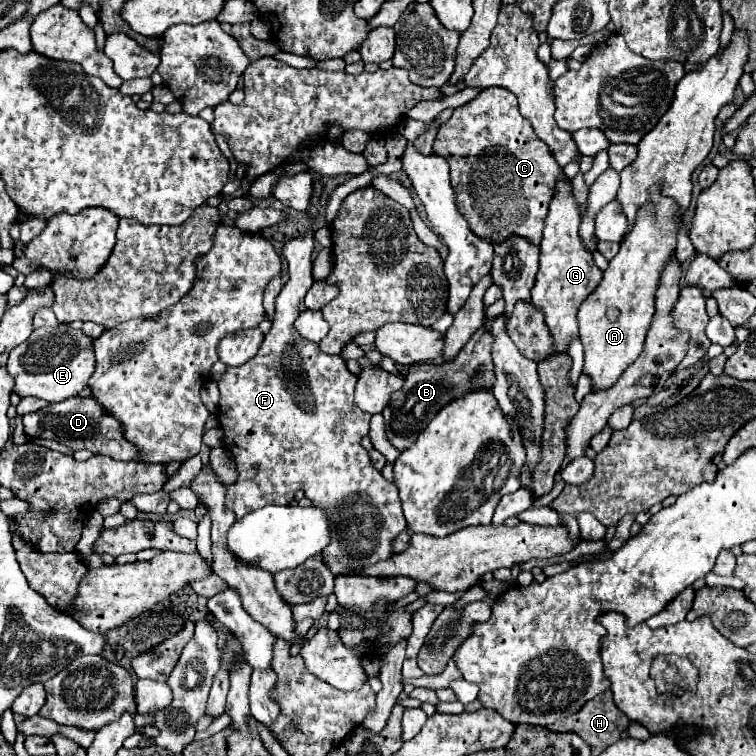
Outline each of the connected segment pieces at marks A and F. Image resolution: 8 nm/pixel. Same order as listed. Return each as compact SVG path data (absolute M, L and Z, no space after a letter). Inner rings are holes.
M654 187L650 205L640 209L634 229L622 241L618 255L604 271L604 279L596 287L596 293L580 305L578 327L584 347L582 373L592 379L592 391L612 387L626 367L630 367L642 353L646 331L654 313L654 291L668 255L674 255L676 251L676 233L680 223L676 201L662 197L660 189Z
M314 229L288 241L280 255L288 261L290 279L276 297L276 313L272 329L264 335L258 353L240 367L228 367L218 381L220 407L218 421L226 433L224 447L230 449L238 465L238 481L226 487L226 505L244 517L264 505L288 505L296 491L304 491L312 505L326 509L332 521L330 545L322 551L322 559L334 575L360 575L364 567L378 561L386 561L394 555L392 541L406 529L406 521L400 509L398 489L390 481L384 481L382 473L370 463L368 451L362 449L360 439L368 435L370 415L356 407L354 387L356 375L346 367L340 355L326 355L318 343L306 341L294 329L294 321L300 315L300 301L314 283L312 279L312 251L314 251Z

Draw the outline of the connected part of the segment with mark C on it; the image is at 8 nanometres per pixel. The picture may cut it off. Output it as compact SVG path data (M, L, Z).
M484 89L476 99L456 107L454 115L438 129L434 153L442 155L450 165L458 211L474 235L488 239L492 245L512 235L528 237L532 245L540 243L556 183L570 179L552 161L530 121L520 115L516 97L508 89Z

